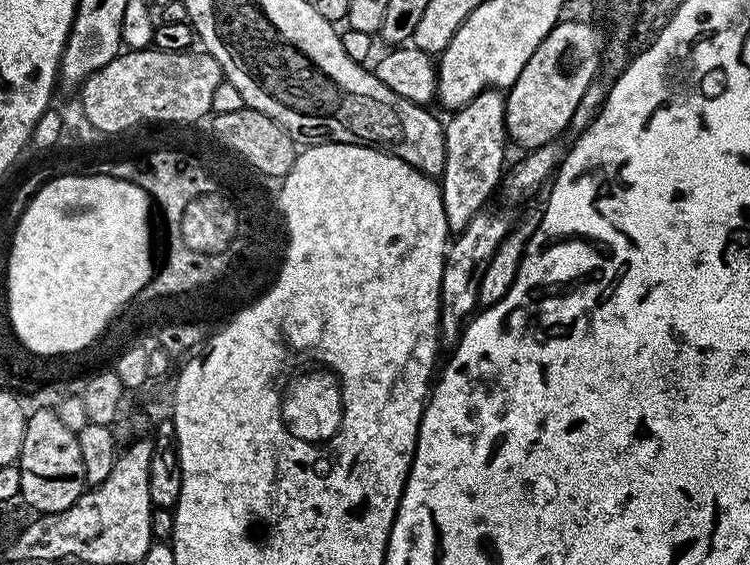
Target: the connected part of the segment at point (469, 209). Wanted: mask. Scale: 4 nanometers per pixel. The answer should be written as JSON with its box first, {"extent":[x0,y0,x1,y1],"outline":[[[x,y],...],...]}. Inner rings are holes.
{"extent":[438,88,509,234],"outline":[[[487,88],[482,94],[470,98],[466,106],[455,109],[444,124],[446,166],[438,183],[449,233],[459,234],[479,212],[485,211],[487,204],[484,203],[500,187],[500,177],[506,171],[504,144],[509,143],[504,125],[505,99],[503,91]]]}

